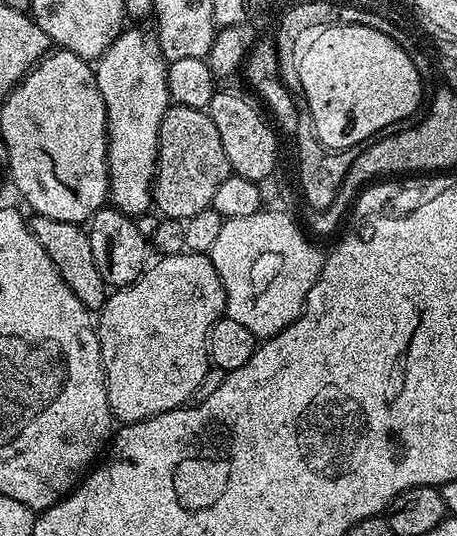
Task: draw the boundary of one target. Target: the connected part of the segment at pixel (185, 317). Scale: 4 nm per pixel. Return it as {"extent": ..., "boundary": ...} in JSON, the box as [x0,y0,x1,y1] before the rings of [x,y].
{"extent":[95,253,223,424],"boundary":[[[182,253],[180,255],[166,255],[156,260],[158,263],[141,272],[141,278],[136,279],[130,287],[122,287],[116,293],[110,294],[99,314],[95,319],[97,328],[97,340],[101,346],[101,364],[105,366],[105,384],[107,385],[107,397],[109,408],[113,411],[114,420],[118,424],[138,423],[144,419],[155,417],[159,413],[167,413],[175,407],[184,407],[189,399],[197,391],[197,383],[205,379],[205,367],[207,368],[207,336],[216,320],[223,315],[223,292],[221,290],[221,278],[214,271],[213,263],[208,254],[194,255]]]}

